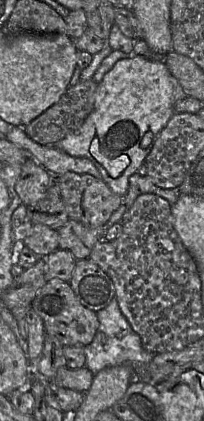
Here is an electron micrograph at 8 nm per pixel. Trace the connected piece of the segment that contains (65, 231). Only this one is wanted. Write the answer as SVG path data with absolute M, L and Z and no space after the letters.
M69 220L59 232L59 248L69 251L75 259L87 259L97 243L103 241L103 236L109 229L106 223L101 227L90 228L84 224Z

